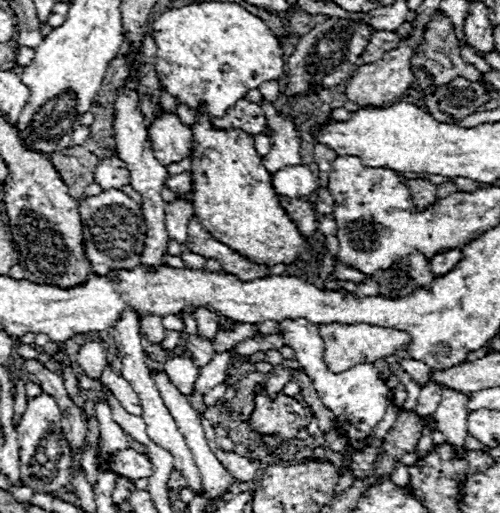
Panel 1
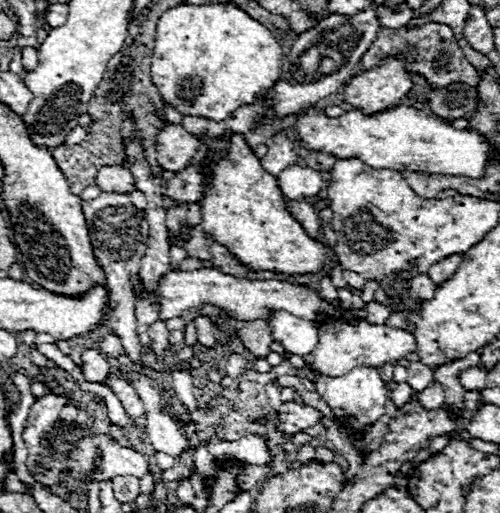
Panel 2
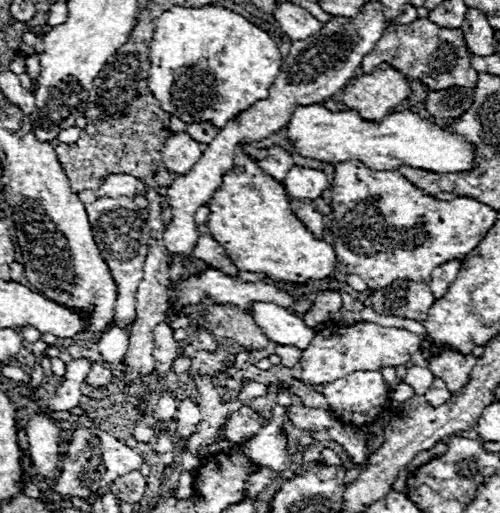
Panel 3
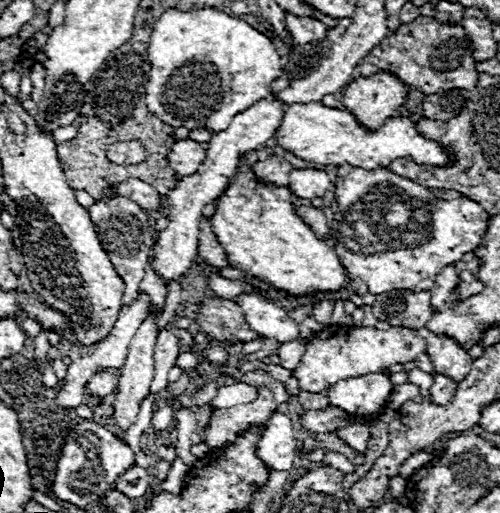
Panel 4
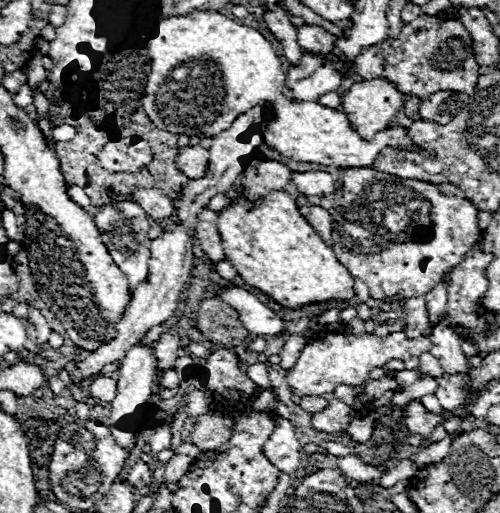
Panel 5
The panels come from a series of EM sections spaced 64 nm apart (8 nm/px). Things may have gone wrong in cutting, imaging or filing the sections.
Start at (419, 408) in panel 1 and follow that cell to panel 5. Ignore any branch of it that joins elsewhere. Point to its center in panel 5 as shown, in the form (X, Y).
(451, 387)

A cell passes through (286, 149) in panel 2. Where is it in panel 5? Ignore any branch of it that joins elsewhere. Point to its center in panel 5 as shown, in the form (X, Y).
(262, 178)

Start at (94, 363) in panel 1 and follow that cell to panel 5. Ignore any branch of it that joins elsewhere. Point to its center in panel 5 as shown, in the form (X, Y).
(106, 388)

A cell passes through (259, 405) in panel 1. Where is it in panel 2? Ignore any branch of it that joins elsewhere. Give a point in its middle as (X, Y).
(292, 418)

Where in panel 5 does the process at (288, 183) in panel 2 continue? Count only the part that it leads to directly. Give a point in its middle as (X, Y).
(311, 184)

